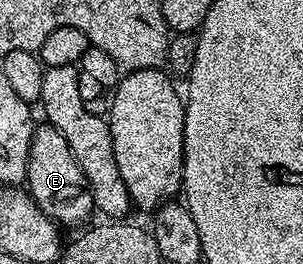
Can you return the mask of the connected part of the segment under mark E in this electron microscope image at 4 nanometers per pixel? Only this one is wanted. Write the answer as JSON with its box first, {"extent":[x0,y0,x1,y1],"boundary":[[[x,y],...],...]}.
{"extent":[25,124,95,228],"boundary":[[[49,124],[36,125],[33,132],[33,140],[29,144],[25,189],[41,208],[41,212],[48,214],[63,228],[85,221],[95,210],[85,176],[73,152],[69,152],[69,144],[65,141],[65,136],[61,136],[61,132],[57,132],[57,128]]]}

